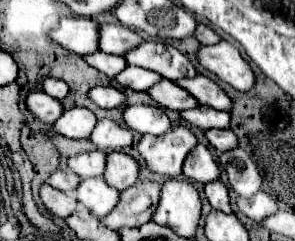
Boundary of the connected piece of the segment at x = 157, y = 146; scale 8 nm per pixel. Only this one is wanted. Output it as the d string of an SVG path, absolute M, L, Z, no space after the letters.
M174 127L164 135L144 135L138 143L138 151L150 171L178 177L182 173L184 157L196 145L198 139L188 127Z

